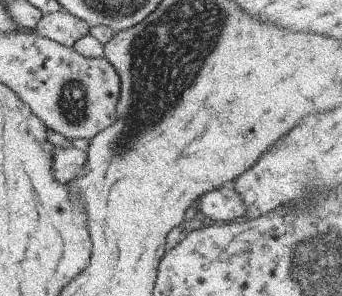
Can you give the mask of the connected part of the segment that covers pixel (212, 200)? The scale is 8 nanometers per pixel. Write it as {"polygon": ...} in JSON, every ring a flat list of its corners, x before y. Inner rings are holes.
{"polygon":[[233,186,219,187,205,193,198,199,199,215,209,221,233,222,245,219,246,205]]}

